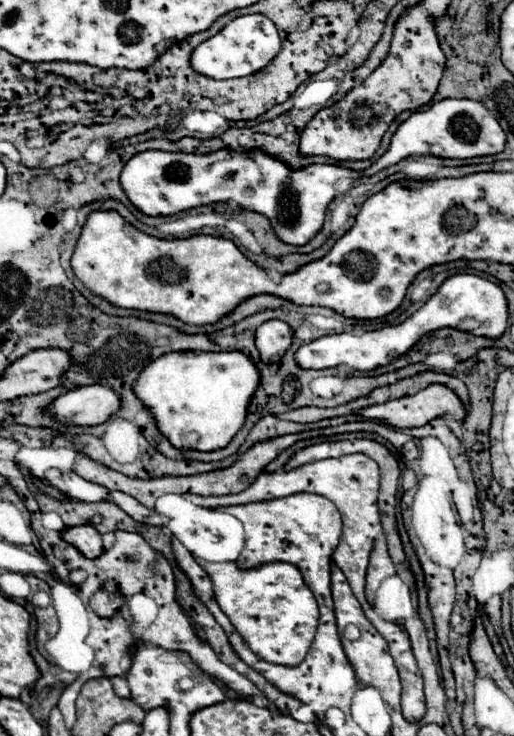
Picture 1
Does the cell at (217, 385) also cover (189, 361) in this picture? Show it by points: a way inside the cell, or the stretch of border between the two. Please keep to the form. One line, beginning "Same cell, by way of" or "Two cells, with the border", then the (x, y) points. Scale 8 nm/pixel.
Same cell, by way of (200, 376)

